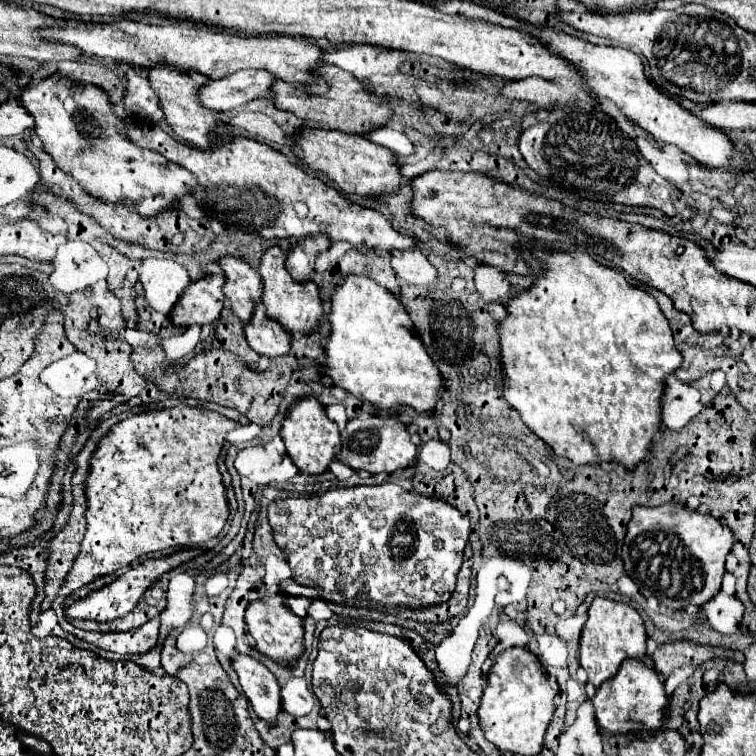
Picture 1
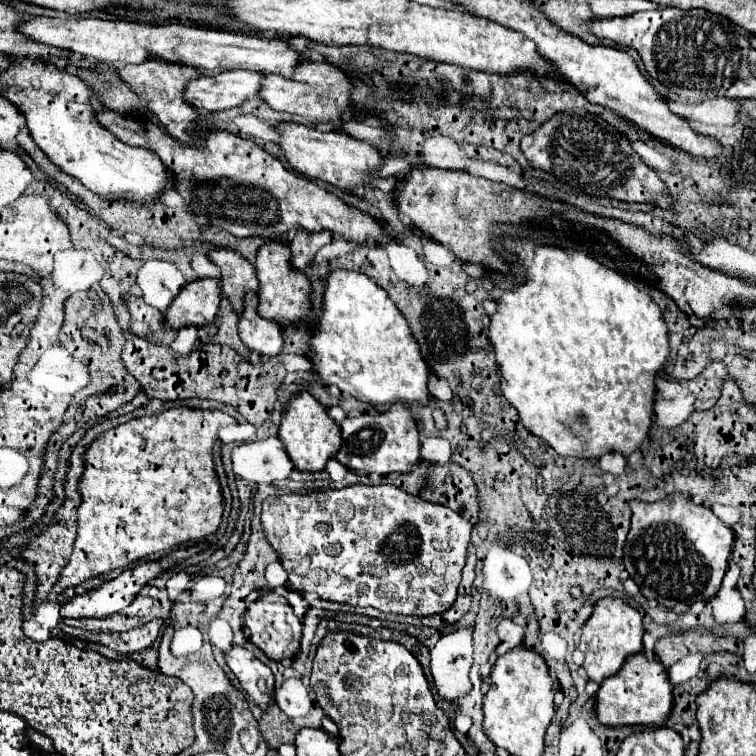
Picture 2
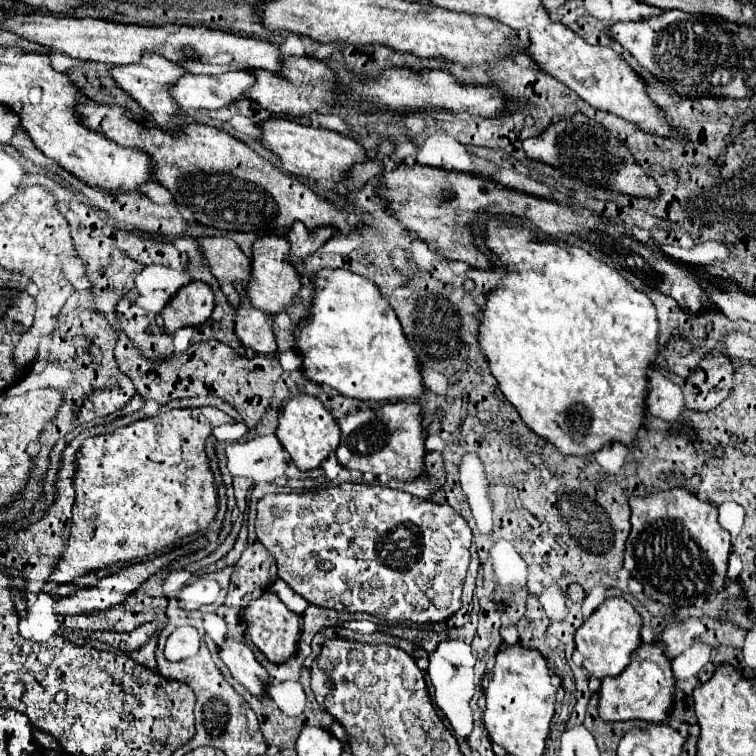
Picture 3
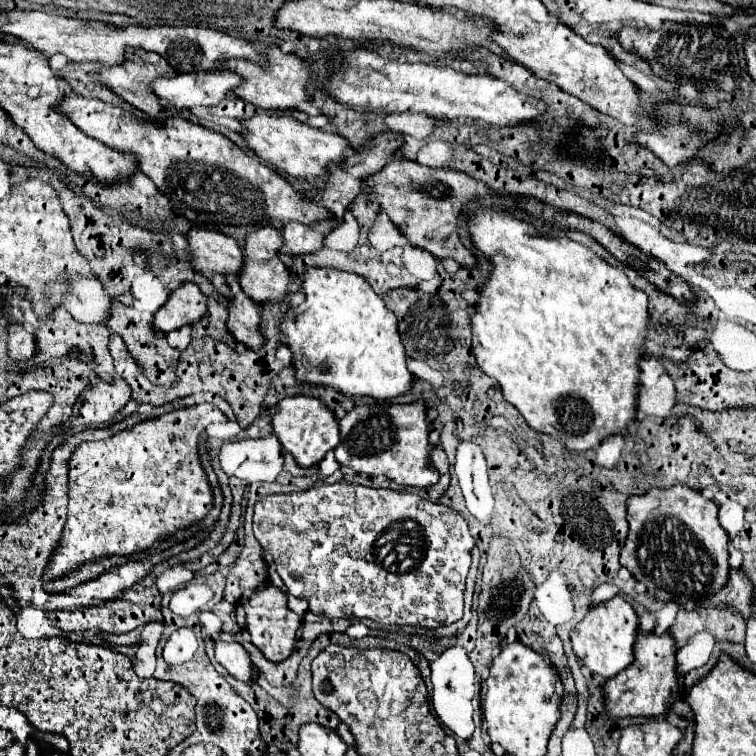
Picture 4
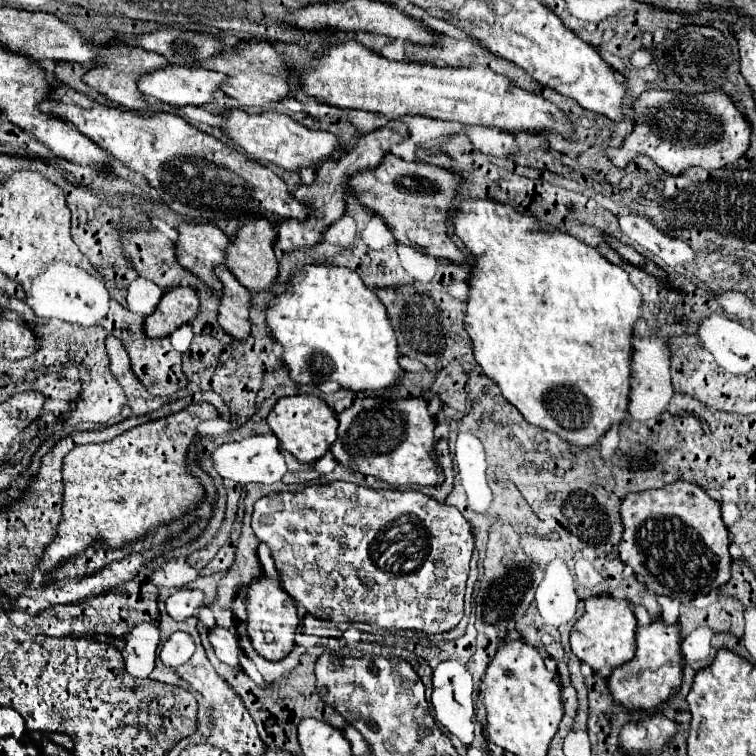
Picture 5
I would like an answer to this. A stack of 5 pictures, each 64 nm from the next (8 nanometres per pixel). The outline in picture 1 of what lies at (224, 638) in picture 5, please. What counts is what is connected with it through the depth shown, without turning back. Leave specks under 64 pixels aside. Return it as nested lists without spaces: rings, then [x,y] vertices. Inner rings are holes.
[[[238,654],[236,658],[232,658],[232,668],[236,670],[244,696],[250,700],[254,712],[262,720],[274,722],[278,712],[282,710],[280,686],[274,674],[262,662],[246,654]]]

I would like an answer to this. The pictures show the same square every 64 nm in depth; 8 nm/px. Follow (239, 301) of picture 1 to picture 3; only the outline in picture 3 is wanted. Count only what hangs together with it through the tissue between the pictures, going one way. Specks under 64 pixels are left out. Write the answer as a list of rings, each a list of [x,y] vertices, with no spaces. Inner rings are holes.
[[[200,236],[196,242],[212,274],[218,278],[218,286],[222,288],[224,296],[232,306],[236,306],[238,294],[232,288],[232,282],[246,282],[250,278],[250,258],[238,248],[234,240],[224,236]]]

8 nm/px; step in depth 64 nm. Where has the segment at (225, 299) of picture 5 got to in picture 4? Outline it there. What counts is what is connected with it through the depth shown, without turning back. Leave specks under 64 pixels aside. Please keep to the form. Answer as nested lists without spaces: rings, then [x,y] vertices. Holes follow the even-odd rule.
[[[228,272],[228,286],[232,290],[232,300],[228,302],[228,330],[230,334],[246,344],[248,348],[260,348],[264,344],[258,328],[258,306],[250,296],[246,296],[238,284],[238,276]]]

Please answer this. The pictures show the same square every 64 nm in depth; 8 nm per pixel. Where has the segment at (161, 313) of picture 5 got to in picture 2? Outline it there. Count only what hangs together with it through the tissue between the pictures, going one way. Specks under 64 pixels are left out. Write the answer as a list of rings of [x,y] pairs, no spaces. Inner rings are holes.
[[[202,278],[186,284],[176,300],[168,306],[164,318],[170,328],[180,330],[184,326],[206,326],[214,320],[220,306],[220,282],[218,278]]]

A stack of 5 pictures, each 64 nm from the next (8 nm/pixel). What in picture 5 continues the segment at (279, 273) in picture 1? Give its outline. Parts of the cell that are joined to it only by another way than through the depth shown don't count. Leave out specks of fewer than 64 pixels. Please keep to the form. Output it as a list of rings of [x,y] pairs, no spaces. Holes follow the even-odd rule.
[[[266,218],[246,222],[236,232],[236,238],[232,240],[232,244],[226,250],[226,262],[224,264],[240,280],[240,284],[244,288],[256,292],[256,290],[264,290],[264,288],[268,288],[268,286],[272,286],[276,282],[278,260],[274,256],[272,244],[274,244],[274,228],[272,228],[270,220],[266,220]]]

